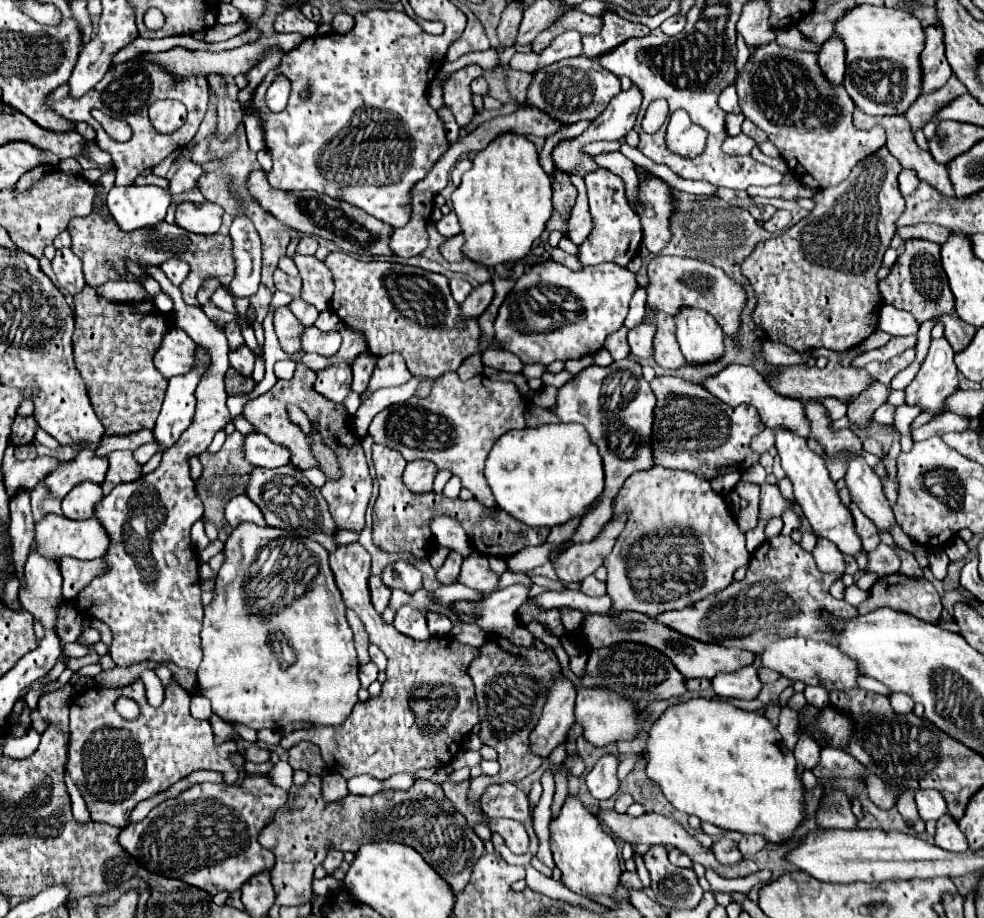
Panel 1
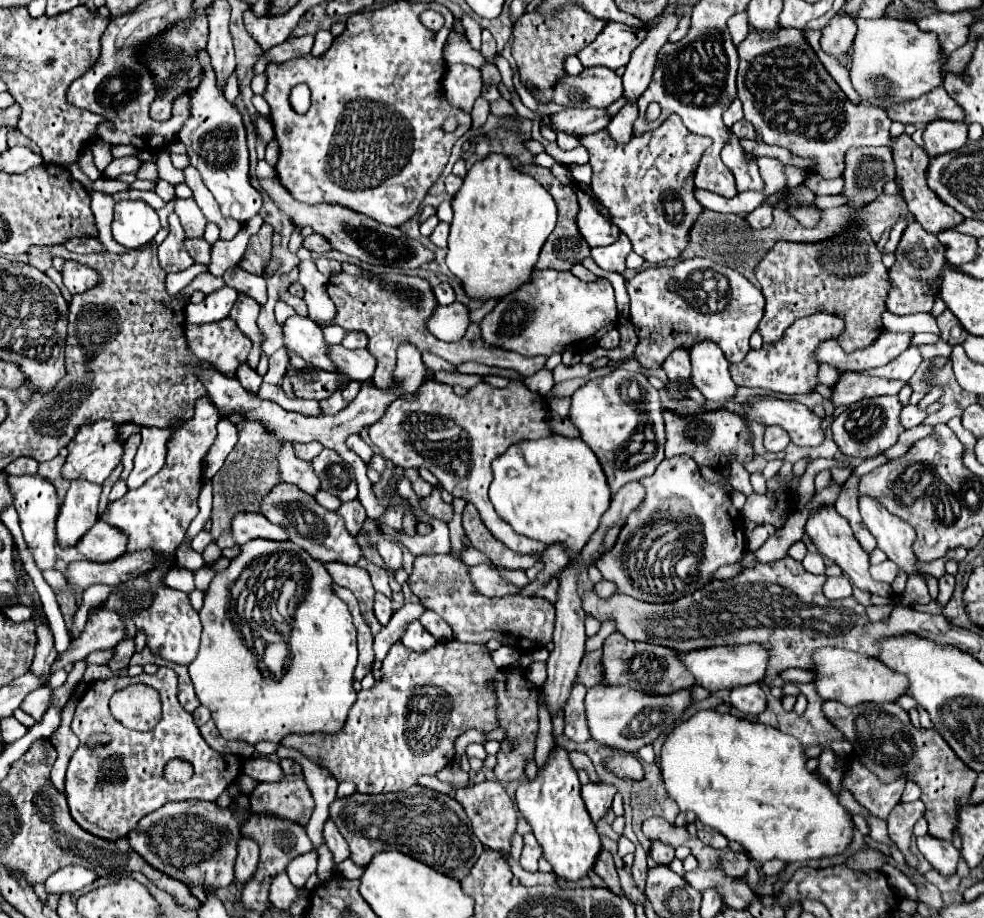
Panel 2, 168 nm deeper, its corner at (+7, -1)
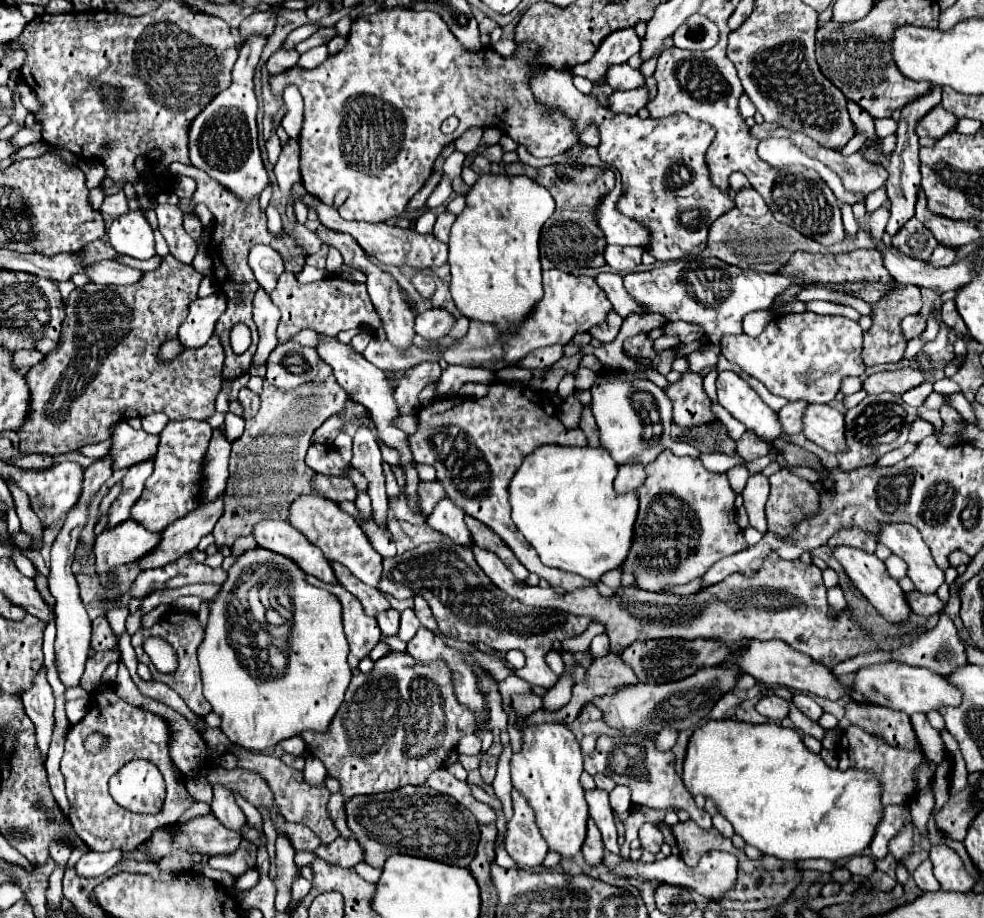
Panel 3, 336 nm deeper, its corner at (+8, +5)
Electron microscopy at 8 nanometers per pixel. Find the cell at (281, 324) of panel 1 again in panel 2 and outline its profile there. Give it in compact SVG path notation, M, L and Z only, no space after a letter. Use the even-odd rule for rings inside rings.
M292 316L282 324L282 340L284 346L292 352L296 352L306 362L314 364L322 370L336 370L332 362L326 358L328 342L322 338L320 326L314 324L310 318Z

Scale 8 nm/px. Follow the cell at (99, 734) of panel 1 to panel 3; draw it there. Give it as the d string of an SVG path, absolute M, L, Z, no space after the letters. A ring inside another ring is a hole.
M109 688L107 692L93 694L91 702L93 704L91 704L89 714L79 724L71 726L71 732L67 732L65 736L65 754L61 758L61 774L65 778L65 790L67 790L67 798L71 806L69 820L79 840L93 852L123 848L123 844L127 844L127 848L135 848L135 844L141 844L147 838L151 838L153 830L175 824L179 816L193 804L193 798L189 796L185 786L179 784L175 778L175 770L171 766L171 756L169 756L169 744L167 744L169 726L161 716L123 702L113 688ZM95 732L105 736L107 744L101 746L101 750L97 752L89 752L85 748L85 740L89 734L95 734ZM135 758L153 762L165 778L165 788L167 788L165 806L167 808L161 808L153 816L133 814L119 808L119 804L115 804L115 800L111 798L107 790L109 778L121 766L125 766L127 762Z

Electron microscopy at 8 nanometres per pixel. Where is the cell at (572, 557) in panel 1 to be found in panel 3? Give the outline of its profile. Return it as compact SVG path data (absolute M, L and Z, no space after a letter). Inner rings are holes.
M623 464L615 478L617 492L631 492L637 490L645 480L645 468L641 464Z

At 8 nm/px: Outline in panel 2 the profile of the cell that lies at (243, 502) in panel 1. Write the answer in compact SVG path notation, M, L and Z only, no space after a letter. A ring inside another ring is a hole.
M256 512L234 514L232 536L234 536L236 544L244 544L252 538L270 538L270 540L288 540L290 538L288 530L268 522L262 514L256 514Z

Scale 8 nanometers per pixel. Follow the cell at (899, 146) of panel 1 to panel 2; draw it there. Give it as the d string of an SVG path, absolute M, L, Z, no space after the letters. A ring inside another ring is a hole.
M900 134L898 138L892 138L892 154L894 154L894 164L896 164L896 182L902 190L904 200L908 202L908 208L912 210L912 214L916 216L918 224L932 234L938 234L942 230L952 228L954 224L962 222L964 216L960 216L954 208L950 208L948 204L944 204L940 198L936 198L934 190L928 188L926 184L926 174L928 174L928 166L930 166L930 156L914 144L914 140L908 134Z

